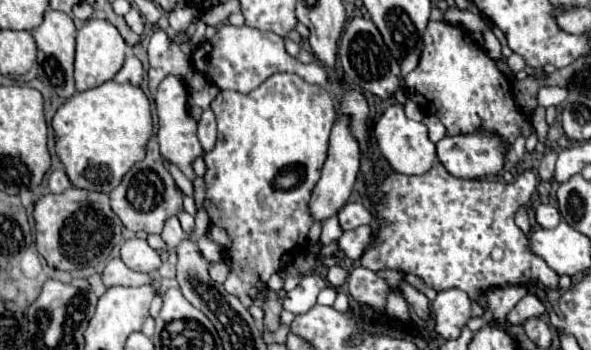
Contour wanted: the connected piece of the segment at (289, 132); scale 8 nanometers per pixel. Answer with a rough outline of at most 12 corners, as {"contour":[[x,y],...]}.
{"contour":[[279,72],[211,102],[207,236],[263,308],[301,252],[335,102]]}

